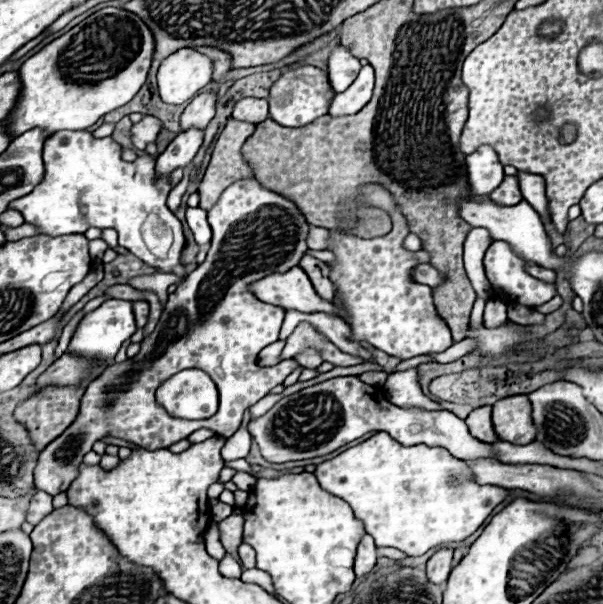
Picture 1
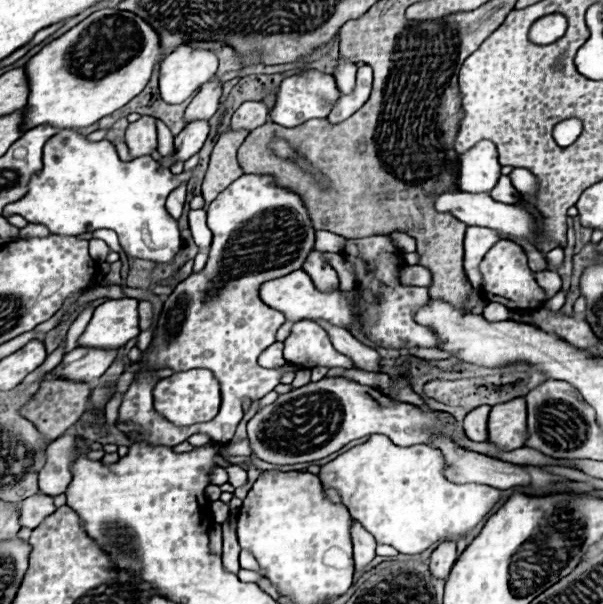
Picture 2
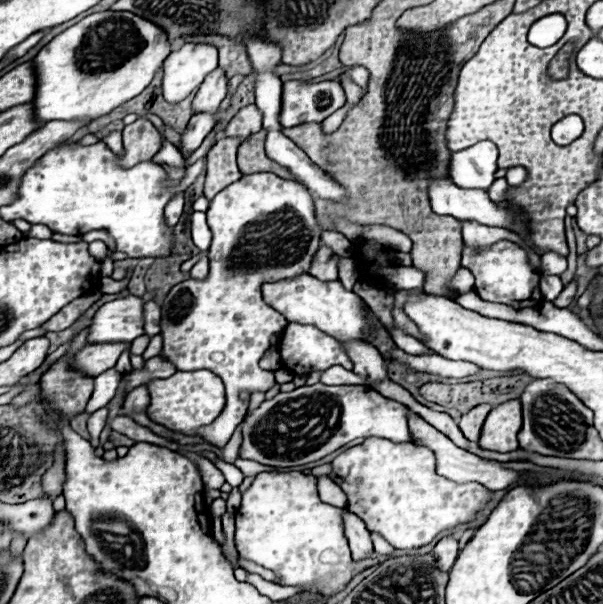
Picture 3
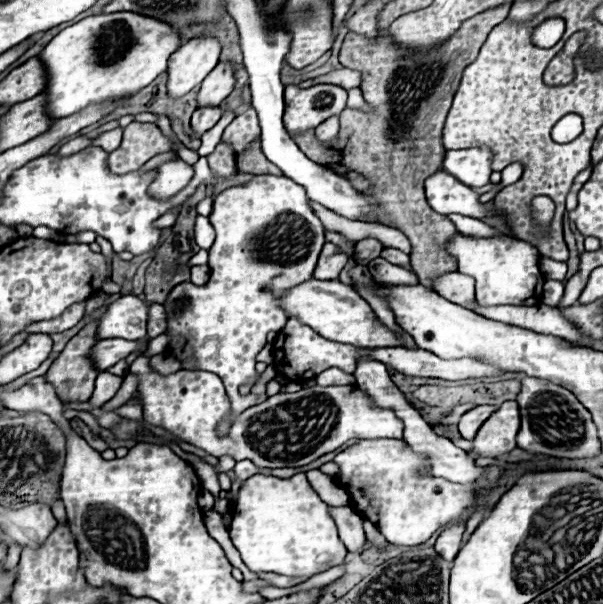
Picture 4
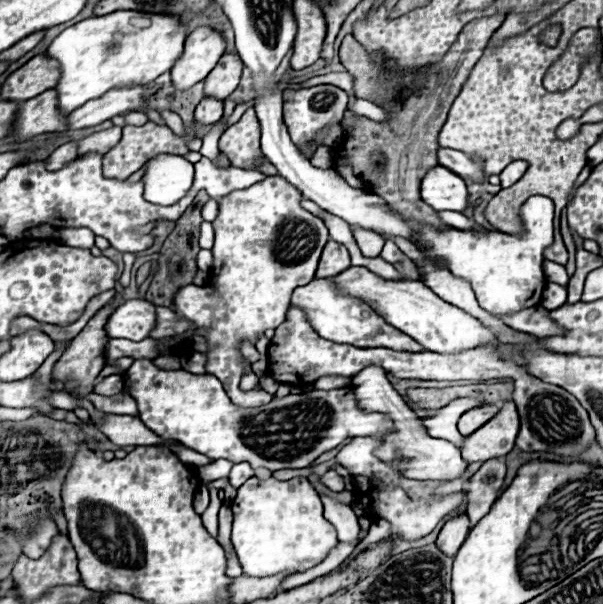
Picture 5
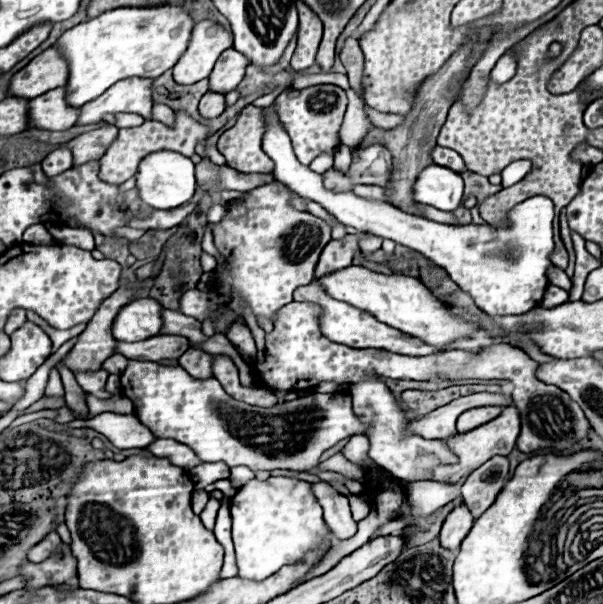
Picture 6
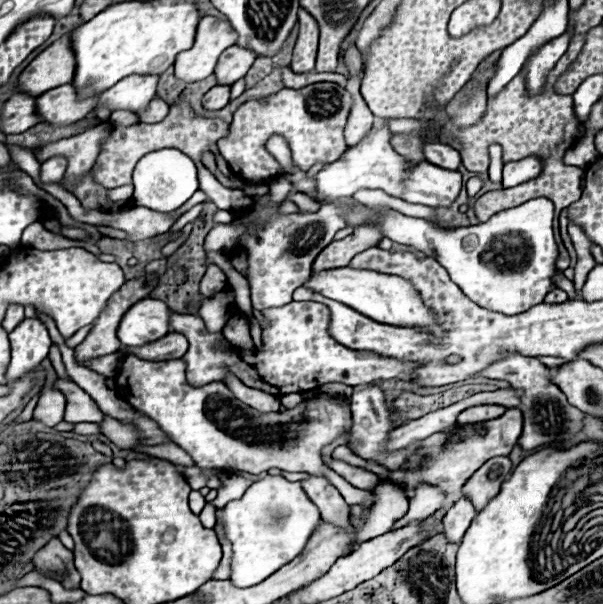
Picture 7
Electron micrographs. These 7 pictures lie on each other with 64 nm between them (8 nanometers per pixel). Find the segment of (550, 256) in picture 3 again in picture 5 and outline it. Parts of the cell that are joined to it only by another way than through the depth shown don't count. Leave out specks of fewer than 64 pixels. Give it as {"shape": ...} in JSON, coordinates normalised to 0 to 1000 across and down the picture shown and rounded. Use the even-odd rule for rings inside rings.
{"shape":[[[902,430],[902,454],[905,454],[909,467],[922,467],[922,470],[935,470],[935,474],[942,470],[942,454],[939,454],[939,444],[932,437]]]}

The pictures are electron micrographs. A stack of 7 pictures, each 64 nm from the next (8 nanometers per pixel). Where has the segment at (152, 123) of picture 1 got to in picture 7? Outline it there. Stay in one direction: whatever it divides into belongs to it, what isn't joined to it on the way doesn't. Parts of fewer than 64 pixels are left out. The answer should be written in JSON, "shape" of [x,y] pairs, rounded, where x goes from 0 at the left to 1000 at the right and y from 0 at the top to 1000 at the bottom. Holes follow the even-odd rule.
{"shape":[[[289,172],[289,175],[282,175],[279,195],[269,202],[259,202],[259,205],[232,202],[226,209],[189,212],[182,228],[176,228],[169,238],[166,258],[159,265],[159,281],[153,278],[156,298],[163,305],[172,305],[176,311],[196,311],[196,308],[216,305],[226,268],[239,255],[269,248],[269,245],[295,245],[318,265],[332,265],[335,252],[352,248],[352,238],[358,238],[365,228],[371,228],[378,222],[378,212],[381,209],[375,202],[368,202],[365,195],[332,195],[315,182],[312,172]]]}

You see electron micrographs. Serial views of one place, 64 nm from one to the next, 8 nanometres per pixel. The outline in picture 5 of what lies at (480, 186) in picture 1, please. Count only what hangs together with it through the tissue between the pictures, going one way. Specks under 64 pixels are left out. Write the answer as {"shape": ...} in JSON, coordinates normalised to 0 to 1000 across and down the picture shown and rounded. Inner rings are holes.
{"shape":[[[730,245],[726,268],[730,268],[730,275],[743,278],[746,285],[760,288],[769,298],[783,298],[789,305],[806,298],[803,265],[796,258],[783,258],[783,255],[763,252],[763,248],[750,248],[750,245]]]}

